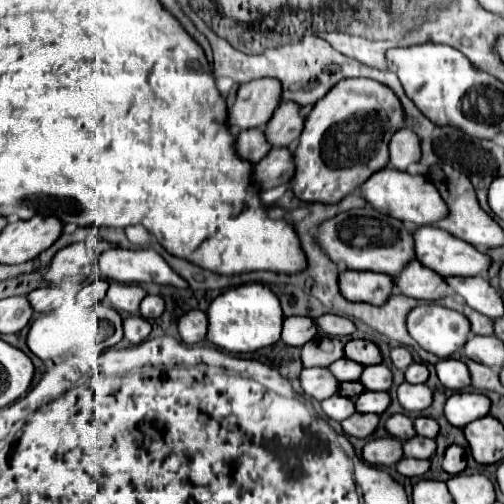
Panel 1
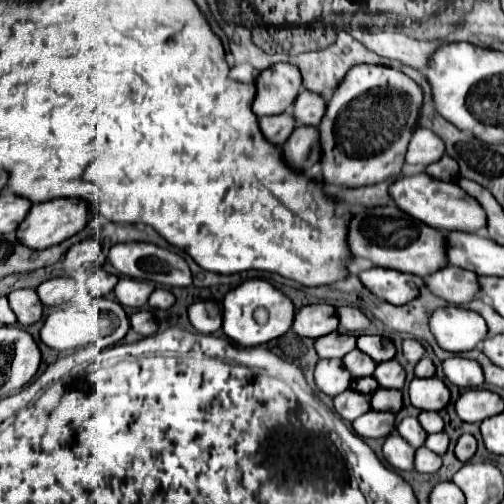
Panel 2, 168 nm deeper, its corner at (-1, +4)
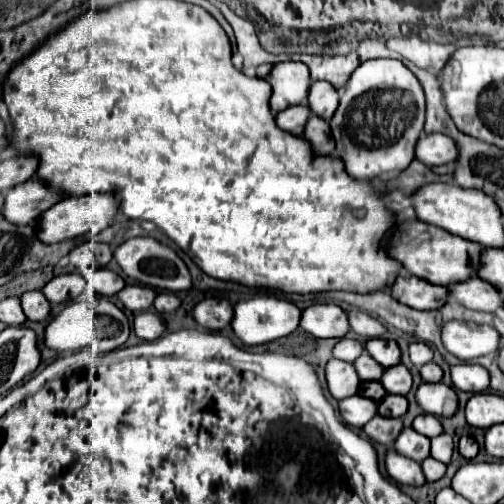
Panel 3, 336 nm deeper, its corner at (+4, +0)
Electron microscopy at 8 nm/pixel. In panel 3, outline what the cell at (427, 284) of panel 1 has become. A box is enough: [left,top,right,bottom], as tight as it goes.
[449,277,503,313]

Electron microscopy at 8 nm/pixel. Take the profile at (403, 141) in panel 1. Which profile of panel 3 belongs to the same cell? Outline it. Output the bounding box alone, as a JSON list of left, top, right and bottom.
[415,133,457,167]

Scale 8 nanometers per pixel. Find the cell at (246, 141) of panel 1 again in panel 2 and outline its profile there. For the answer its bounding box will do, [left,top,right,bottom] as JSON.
[260,111,296,145]

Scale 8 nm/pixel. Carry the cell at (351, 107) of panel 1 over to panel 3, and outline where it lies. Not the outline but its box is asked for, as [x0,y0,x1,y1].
[331,59,425,181]

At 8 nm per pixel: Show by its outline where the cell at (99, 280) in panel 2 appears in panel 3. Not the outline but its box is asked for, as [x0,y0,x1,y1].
[93,269,125,297]

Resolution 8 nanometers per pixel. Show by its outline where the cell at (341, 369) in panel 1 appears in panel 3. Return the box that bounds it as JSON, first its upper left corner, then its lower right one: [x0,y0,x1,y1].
[353,353,383,381]

